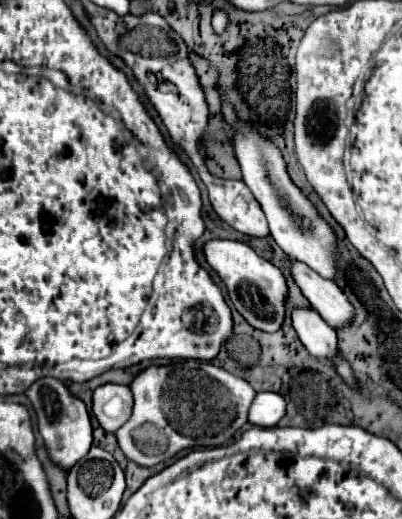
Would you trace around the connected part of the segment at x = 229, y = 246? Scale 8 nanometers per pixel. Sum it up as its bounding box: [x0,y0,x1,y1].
[202,239,286,333]

